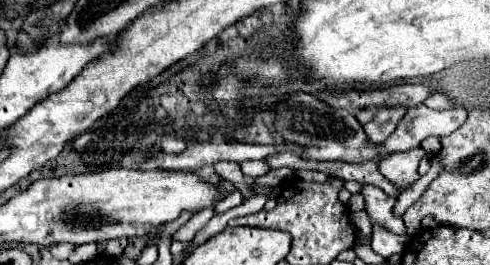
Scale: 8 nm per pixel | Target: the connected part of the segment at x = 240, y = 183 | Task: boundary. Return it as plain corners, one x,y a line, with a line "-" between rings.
223,161
219,164
215,164
215,171
223,177
222,179
229,180
234,184
235,188
242,193
244,201
255,196
253,190
250,189
249,185
246,183
240,165
237,162

